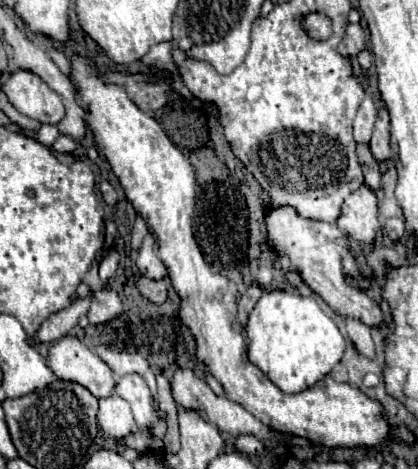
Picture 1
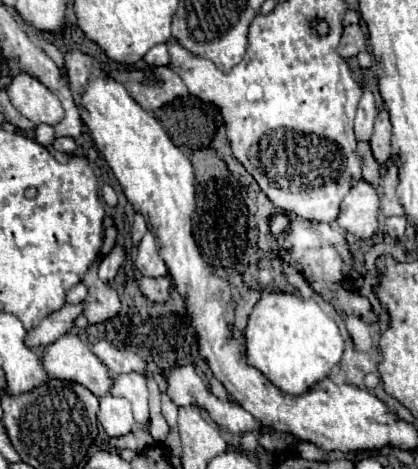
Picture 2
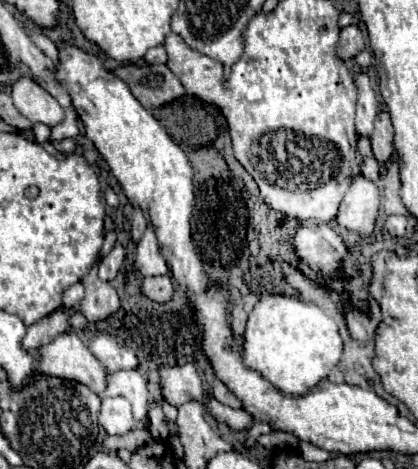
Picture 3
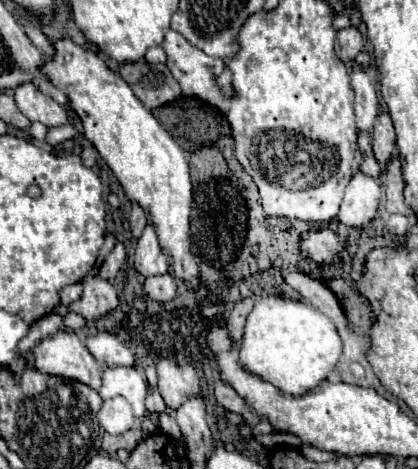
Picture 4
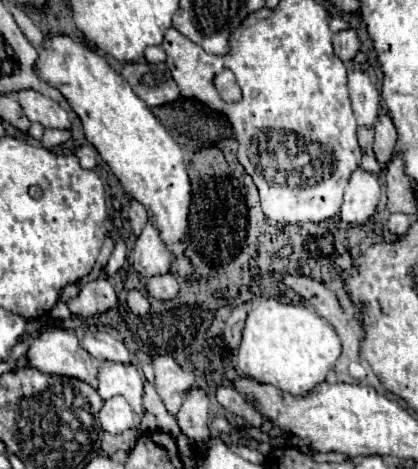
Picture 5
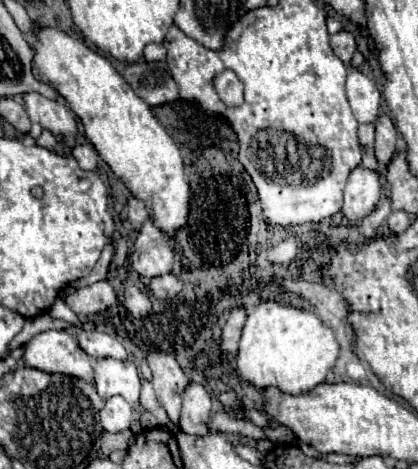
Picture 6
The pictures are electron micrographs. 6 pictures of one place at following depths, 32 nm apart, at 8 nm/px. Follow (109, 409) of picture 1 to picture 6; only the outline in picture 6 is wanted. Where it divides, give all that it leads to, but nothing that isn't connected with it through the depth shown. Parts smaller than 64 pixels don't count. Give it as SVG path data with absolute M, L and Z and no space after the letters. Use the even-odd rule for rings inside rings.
M112 396L106 400L106 406L100 410L100 422L108 432L120 432L132 426L134 414L130 404L122 396Z

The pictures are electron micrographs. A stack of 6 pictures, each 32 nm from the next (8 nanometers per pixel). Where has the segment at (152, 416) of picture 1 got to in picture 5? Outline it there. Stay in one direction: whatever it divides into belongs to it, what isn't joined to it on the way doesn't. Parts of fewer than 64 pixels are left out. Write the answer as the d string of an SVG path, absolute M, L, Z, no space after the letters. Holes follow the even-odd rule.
M100 362L98 364L98 394L108 400L114 394L120 394L128 400L132 410L140 416L142 408L142 374L134 364L116 364Z

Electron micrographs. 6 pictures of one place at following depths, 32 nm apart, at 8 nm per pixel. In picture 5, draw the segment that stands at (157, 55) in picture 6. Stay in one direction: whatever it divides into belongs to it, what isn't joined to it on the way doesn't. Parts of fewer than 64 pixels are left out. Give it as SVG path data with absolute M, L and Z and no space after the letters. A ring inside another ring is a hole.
M148 46L144 56L148 62L164 62L166 60L166 52L162 46Z

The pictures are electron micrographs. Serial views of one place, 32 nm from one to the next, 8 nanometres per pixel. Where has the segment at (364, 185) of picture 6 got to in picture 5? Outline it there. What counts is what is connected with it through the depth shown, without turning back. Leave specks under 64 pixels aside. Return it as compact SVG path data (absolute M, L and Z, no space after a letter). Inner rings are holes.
M358 168L352 172L348 186L344 190L340 218L348 224L364 224L364 220L368 220L376 212L378 200L380 200L378 176Z

